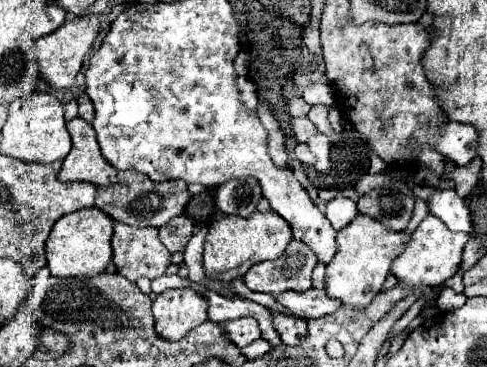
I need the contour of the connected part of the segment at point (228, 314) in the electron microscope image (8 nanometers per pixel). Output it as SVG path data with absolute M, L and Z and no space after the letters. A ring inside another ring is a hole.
M204 291L202 295L210 303L208 319L212 319L212 321L230 321L230 319L242 319L242 317L254 317L260 323L262 337L268 339L272 343L272 347L282 345L282 341L280 341L280 337L278 337L278 333L272 325L272 317L266 311L266 307L262 307L262 305L250 301L250 299L244 299L240 295L226 297L226 295L220 295L216 291Z

